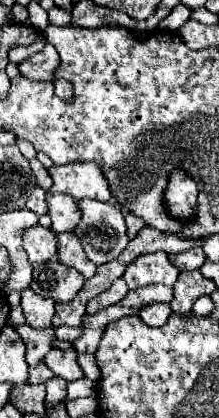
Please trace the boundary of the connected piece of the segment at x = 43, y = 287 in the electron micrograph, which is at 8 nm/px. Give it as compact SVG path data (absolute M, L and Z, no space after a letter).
M51 259L47 263L35 265L31 289L41 297L51 297L57 303L65 303L77 295L83 287L85 277L71 267L59 263L59 259Z

